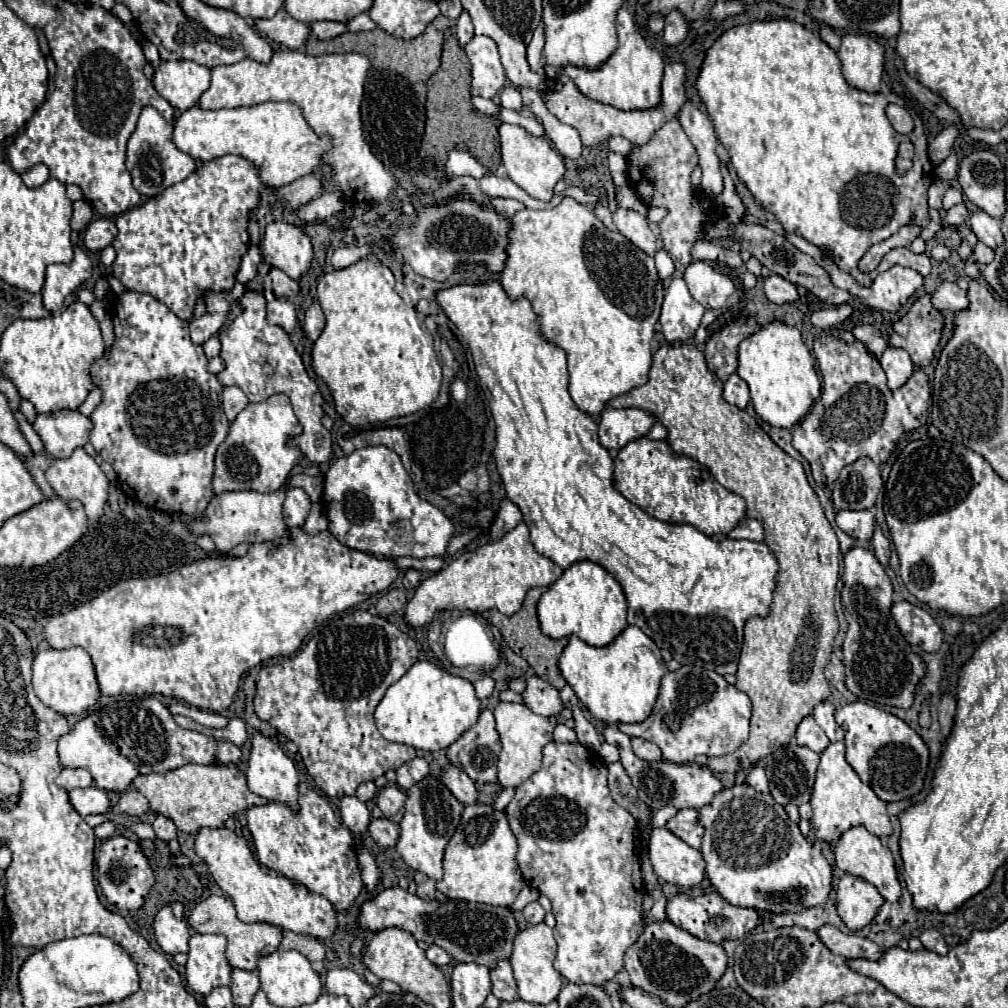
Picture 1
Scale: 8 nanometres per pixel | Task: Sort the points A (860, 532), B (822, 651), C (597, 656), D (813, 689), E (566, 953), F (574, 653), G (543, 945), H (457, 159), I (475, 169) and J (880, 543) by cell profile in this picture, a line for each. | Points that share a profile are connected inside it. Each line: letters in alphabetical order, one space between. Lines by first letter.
A
B D
C F
E
G
H I
J

